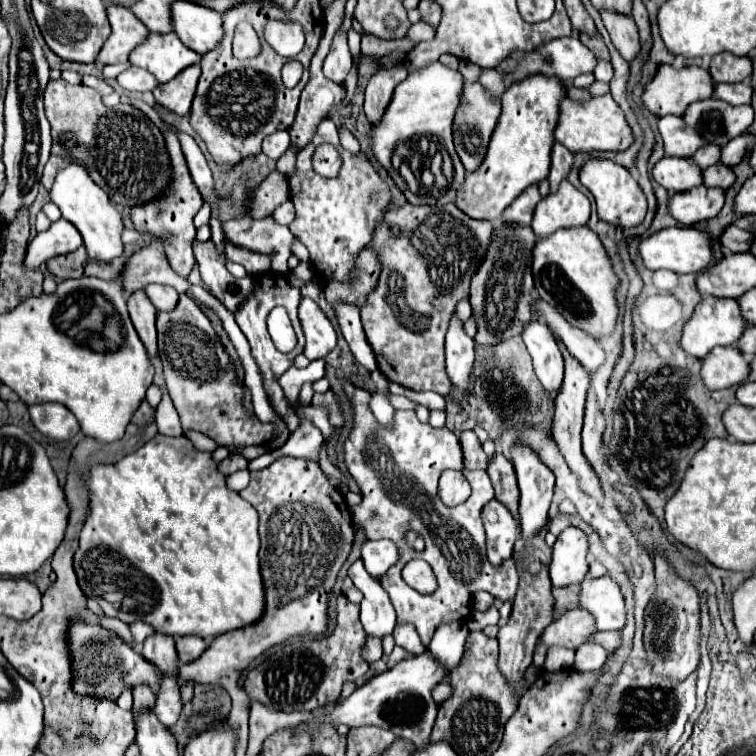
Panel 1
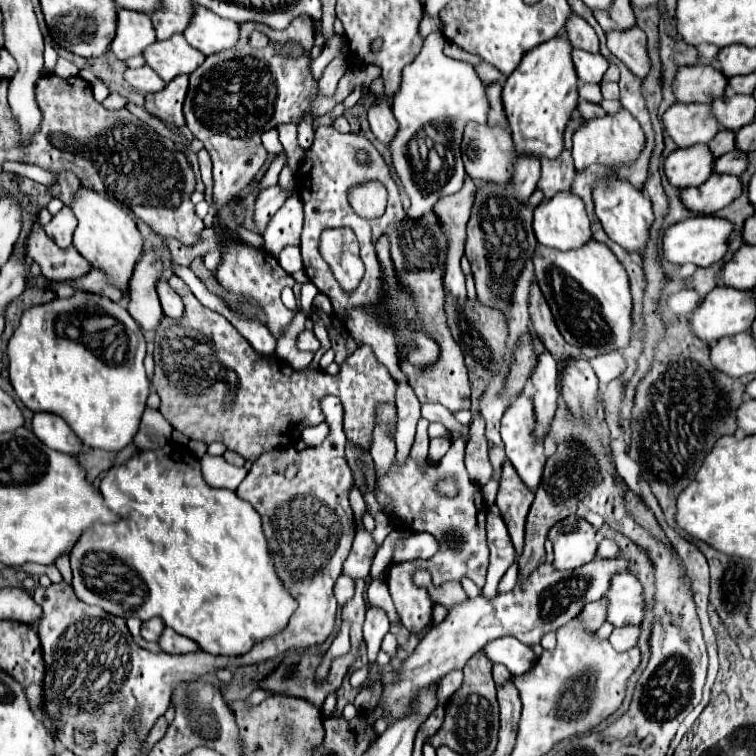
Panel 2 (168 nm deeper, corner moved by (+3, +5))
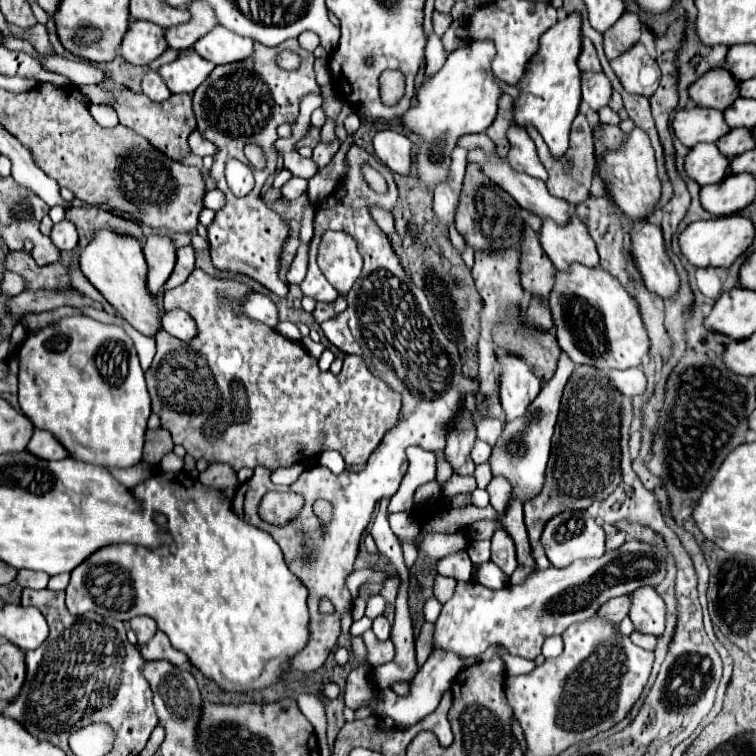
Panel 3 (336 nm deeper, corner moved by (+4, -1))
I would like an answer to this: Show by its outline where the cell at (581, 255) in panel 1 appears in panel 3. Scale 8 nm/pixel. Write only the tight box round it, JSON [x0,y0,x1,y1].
[549,262,649,370]

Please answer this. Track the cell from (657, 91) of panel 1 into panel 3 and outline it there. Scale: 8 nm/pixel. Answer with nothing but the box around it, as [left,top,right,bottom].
[689,68,739,110]

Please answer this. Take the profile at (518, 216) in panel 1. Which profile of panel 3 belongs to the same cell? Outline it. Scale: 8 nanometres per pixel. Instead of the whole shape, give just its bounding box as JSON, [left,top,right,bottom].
[507,124,547,176]

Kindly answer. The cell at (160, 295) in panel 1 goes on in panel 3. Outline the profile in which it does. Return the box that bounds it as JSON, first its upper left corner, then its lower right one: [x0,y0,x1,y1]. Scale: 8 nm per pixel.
[161,310,197,340]

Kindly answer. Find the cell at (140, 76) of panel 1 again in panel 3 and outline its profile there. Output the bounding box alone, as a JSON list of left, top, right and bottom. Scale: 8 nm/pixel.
[141,72,171,102]

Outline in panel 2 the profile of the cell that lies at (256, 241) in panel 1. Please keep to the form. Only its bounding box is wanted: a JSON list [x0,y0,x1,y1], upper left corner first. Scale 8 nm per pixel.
[254,184,288,232]

